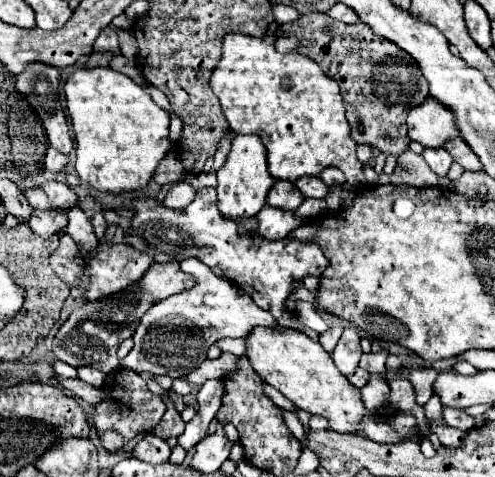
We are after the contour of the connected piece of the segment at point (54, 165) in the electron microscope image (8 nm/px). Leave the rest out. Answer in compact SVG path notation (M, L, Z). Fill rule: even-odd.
M48 147L46 157L44 157L44 167L46 167L48 171L60 171L60 169L64 169L66 165L68 165L68 157L62 155L62 153L58 153L56 149Z

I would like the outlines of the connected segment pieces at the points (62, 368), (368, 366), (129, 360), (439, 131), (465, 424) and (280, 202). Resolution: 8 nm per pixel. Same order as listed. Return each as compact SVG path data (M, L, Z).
M54 361L54 371L60 375L60 377L72 377L76 379L78 377L78 367L72 367L64 361Z
M380 351L380 353L366 353L362 359L360 359L360 369L368 371L368 373L384 373L386 371L386 351Z
M188 257L180 263L184 272L196 277L196 285L184 293L172 295L164 301L154 303L140 319L140 325L134 331L134 347L124 359L124 367L134 369L136 373L150 371L160 375L186 377L196 365L206 359L206 351L216 339L222 337L246 337L250 329L256 325L274 327L276 319L258 309L246 293L238 289L238 285L228 283L218 277L204 265L198 257Z
M428 97L420 107L408 113L408 133L412 141L422 143L424 147L444 147L450 139L460 137L456 127L454 111L434 97Z
M446 407L444 409L444 421L446 421L446 425L450 425L450 427L456 427L456 429L460 429L460 431L470 431L472 427L474 427L474 417L470 417L470 415L466 415L462 409L452 409L452 407Z
M276 181L266 197L268 207L278 207L288 211L294 211L302 201L304 201L304 195L290 181Z

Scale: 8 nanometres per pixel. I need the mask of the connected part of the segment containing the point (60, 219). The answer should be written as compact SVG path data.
M32 209L28 225L40 237L50 237L56 231L64 231L66 213L62 209Z

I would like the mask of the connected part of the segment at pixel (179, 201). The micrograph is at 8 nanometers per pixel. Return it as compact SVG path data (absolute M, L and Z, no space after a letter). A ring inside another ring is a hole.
M178 181L168 189L164 205L170 209L184 209L192 199L194 199L194 187L186 181Z

